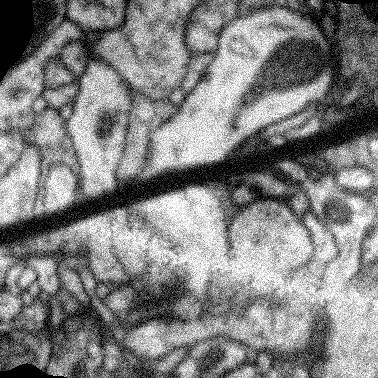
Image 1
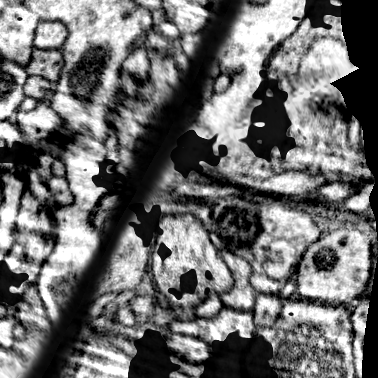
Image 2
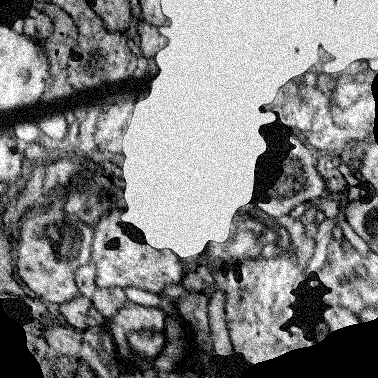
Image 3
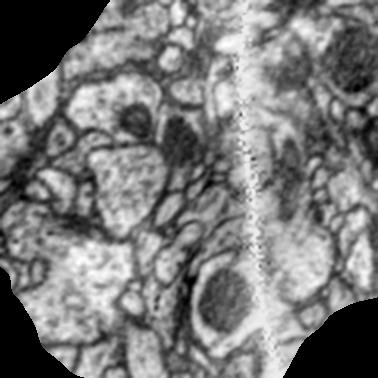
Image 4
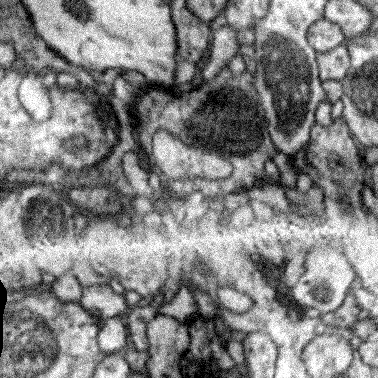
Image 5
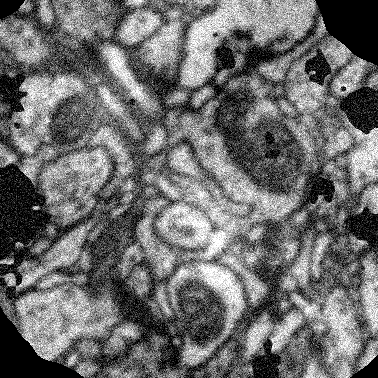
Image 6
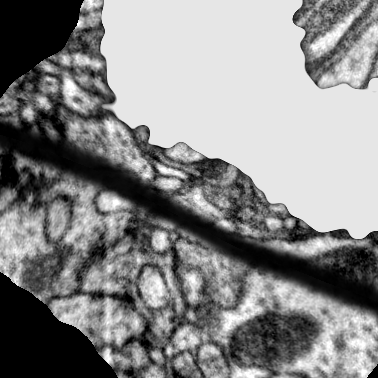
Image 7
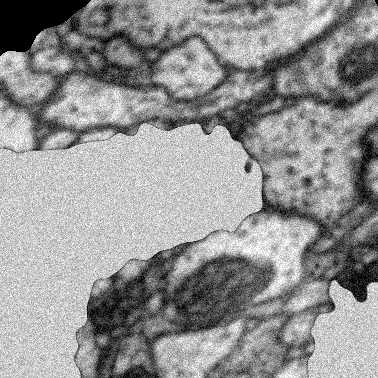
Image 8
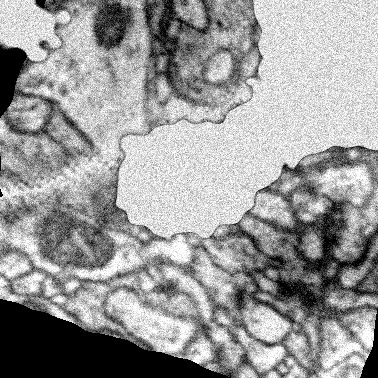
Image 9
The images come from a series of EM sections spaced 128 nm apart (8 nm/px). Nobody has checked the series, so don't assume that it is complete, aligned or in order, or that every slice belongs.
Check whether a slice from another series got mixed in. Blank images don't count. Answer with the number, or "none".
8

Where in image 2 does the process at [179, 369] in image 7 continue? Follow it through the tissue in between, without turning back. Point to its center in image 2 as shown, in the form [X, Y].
[45, 64]

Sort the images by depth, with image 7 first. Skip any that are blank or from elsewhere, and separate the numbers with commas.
7, 1, 9, 5, 2, 6, 3, 4

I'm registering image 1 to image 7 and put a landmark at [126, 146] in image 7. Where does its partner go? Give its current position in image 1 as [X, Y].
[175, 282]

